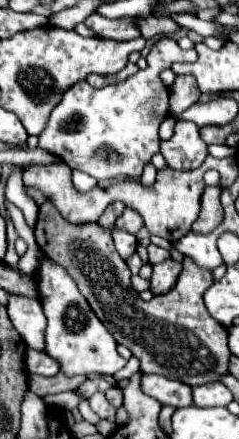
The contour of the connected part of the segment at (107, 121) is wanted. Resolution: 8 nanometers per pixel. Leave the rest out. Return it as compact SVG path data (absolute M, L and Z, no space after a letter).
M160 37L148 53L146 71L102 89L94 89L86 81L76 83L52 109L38 145L62 157L72 169L80 169L98 181L114 177L138 179L144 163L159 152L159 127L170 115L168 89L160 81L160 71L174 61L190 61L190 57L198 57L194 47L184 51L172 37Z

